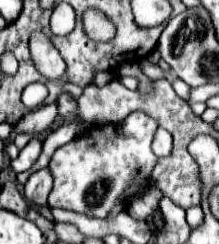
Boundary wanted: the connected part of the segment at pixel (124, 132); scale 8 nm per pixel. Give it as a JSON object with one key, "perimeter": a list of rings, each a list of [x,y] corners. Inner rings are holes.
{"perimeter":[[[131,112],[113,126],[93,126],[73,142],[57,148],[49,164],[55,180],[49,194],[49,206],[107,218],[129,186],[149,184],[151,170],[157,164],[157,156],[151,150],[155,130],[157,122],[153,122],[153,118],[145,112]]]}

